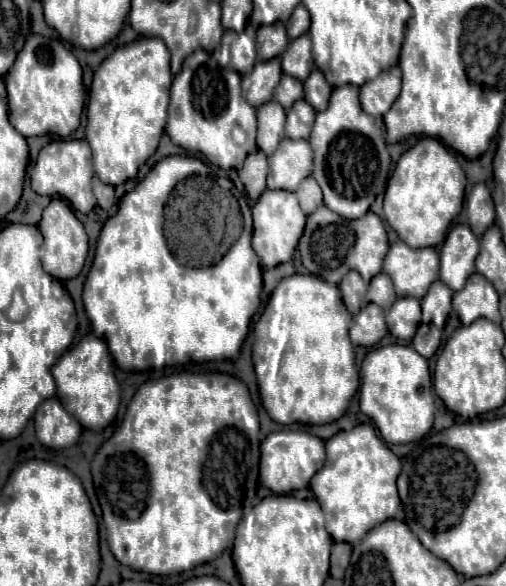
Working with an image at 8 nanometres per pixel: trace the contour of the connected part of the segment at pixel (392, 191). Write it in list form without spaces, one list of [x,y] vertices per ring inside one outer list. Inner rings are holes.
[[[423,138],[401,154],[399,162],[395,164],[385,190],[385,218],[397,236],[411,248],[439,246],[447,236],[453,218],[457,218],[463,208],[465,184],[467,178],[457,158],[439,140]]]

